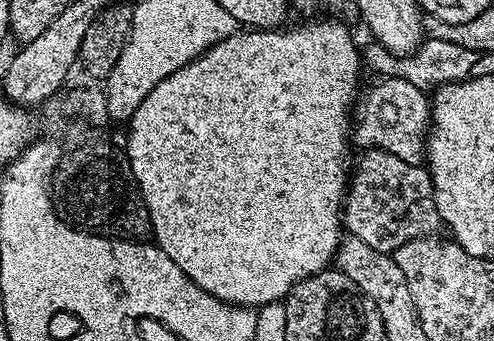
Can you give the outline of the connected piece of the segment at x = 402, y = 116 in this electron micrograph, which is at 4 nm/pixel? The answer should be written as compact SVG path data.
M387 76L359 94L352 110L352 141L362 149L390 152L408 164L420 163L431 130L431 100L427 92L405 78Z

